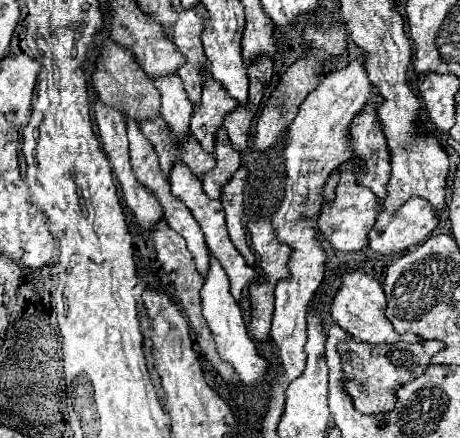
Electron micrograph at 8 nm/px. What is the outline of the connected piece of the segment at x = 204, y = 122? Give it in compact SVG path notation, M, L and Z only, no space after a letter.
M201 67L201 75L203 75L203 93L201 101L195 103L193 107L189 127L191 133L195 133L195 137L199 139L201 147L207 153L213 153L215 131L223 125L223 115L227 115L227 111L233 111L237 103L231 95L227 95L223 85L215 81L215 77L205 67Z

